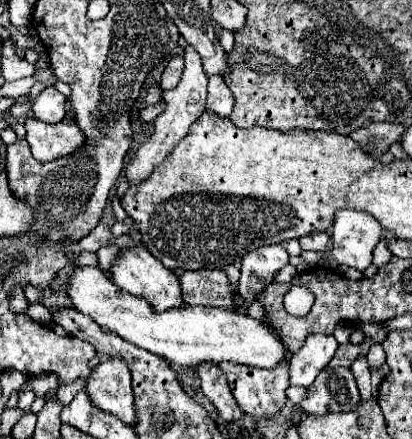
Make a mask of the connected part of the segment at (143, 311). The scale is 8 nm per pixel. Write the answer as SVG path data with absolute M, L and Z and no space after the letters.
M75 268L69 278L69 296L73 306L81 314L91 316L101 328L105 326L109 332L115 332L123 340L181 366L197 368L203 362L219 364L229 360L255 368L273 368L285 358L283 344L269 330L269 326L253 320L245 312L189 304L157 312L145 298L117 288L99 268Z

